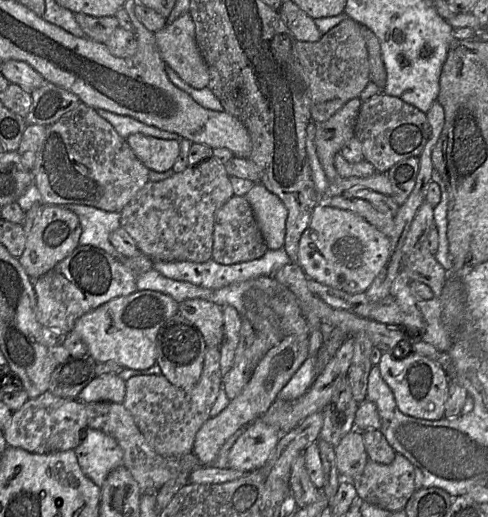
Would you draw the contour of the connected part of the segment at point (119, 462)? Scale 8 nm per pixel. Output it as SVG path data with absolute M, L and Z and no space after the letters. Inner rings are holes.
M90 427L75 454L83 473L100 487L111 471L123 465L123 450L117 440Z

